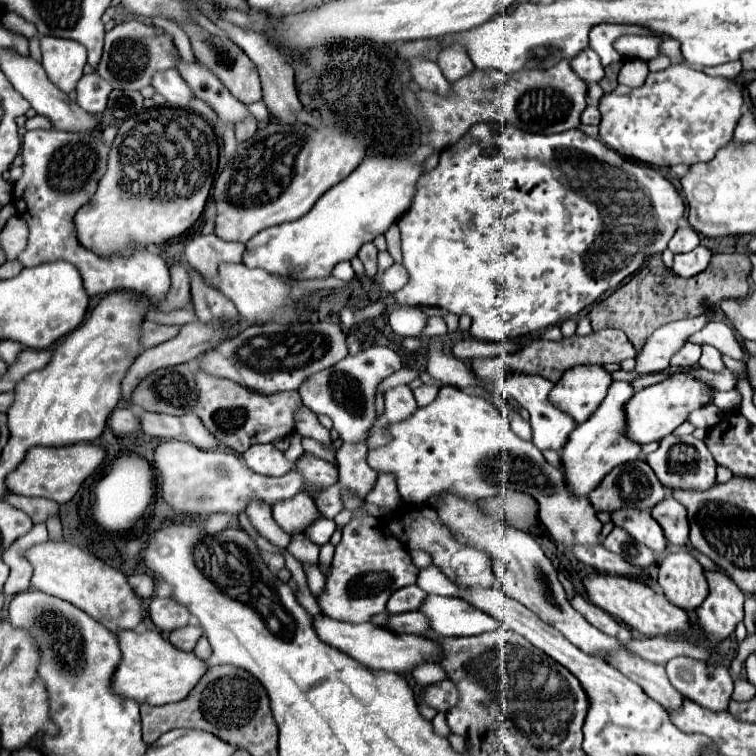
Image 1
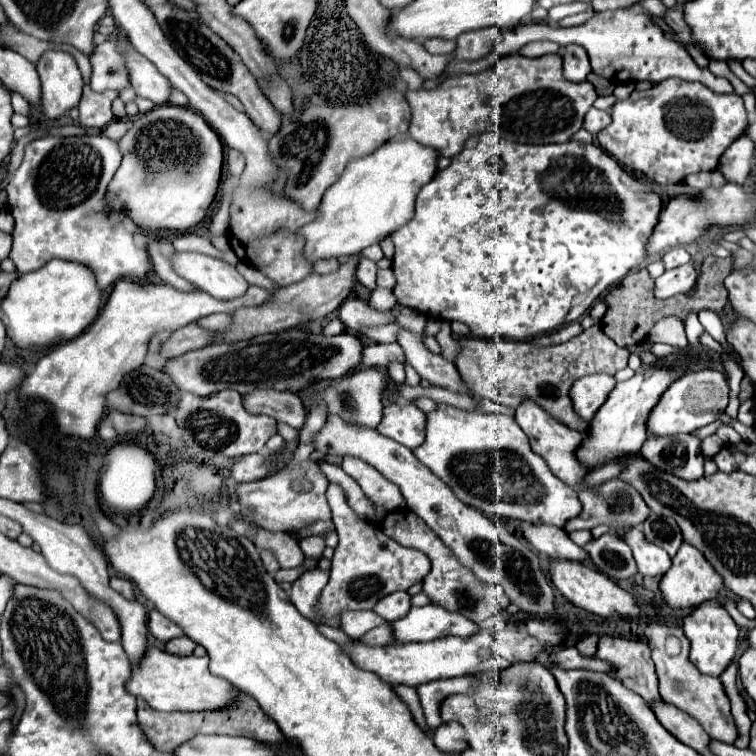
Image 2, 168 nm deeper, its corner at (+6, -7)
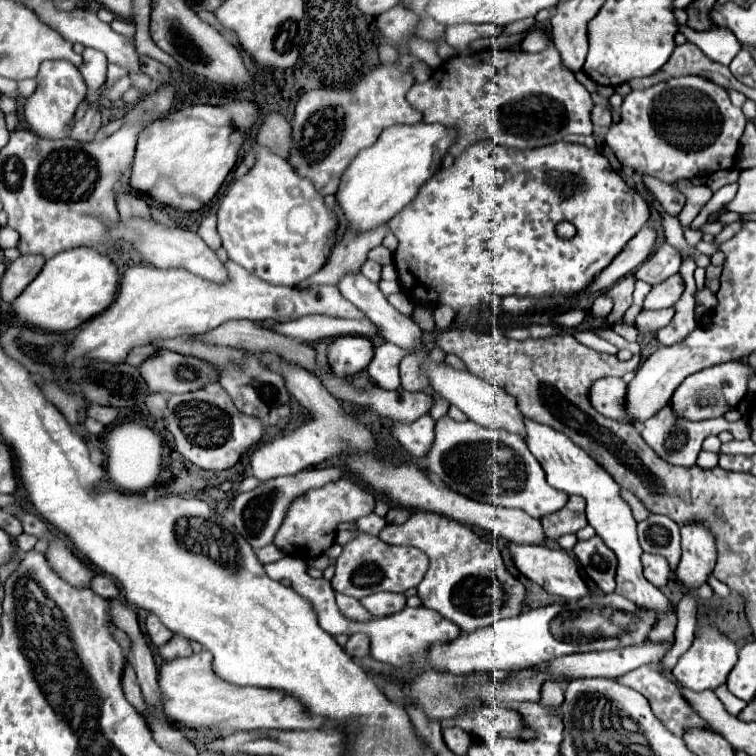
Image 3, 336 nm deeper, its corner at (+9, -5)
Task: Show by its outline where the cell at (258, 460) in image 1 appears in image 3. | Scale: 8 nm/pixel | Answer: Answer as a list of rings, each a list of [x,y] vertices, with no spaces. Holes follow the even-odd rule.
[[[368,514],[368,516],[362,516],[360,520],[356,520],[358,528],[366,534],[374,534],[378,536],[378,532],[386,526],[386,520],[382,516],[376,516],[376,514]]]

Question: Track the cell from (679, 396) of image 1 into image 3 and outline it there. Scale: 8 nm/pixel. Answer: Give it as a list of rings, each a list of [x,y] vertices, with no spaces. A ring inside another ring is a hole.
[[[740,362],[736,364],[716,364],[716,368],[704,368],[704,372],[696,372],[688,376],[672,394],[670,408],[676,412],[678,418],[686,420],[706,420],[706,418],[716,418],[724,416],[728,410],[736,408],[738,402],[746,396],[748,392],[748,376],[752,374],[752,368],[742,366]]]

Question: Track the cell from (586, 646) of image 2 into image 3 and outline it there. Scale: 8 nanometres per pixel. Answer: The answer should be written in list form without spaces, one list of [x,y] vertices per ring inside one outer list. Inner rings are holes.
[[[552,680],[548,684],[544,684],[542,688],[542,704],[548,704],[548,706],[560,706],[562,704],[562,694],[564,694],[564,688],[566,688],[566,682],[556,682],[552,684]]]

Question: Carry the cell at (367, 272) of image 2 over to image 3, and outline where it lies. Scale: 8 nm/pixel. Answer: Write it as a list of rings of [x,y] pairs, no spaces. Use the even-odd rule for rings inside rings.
[[[366,260],[360,272],[362,272],[368,280],[372,280],[372,282],[380,282],[380,268],[382,268],[380,264],[376,264],[376,262],[372,262],[372,260]]]

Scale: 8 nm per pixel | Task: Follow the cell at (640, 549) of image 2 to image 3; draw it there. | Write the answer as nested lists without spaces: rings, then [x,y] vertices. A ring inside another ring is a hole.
[[[644,552],[642,554],[642,566],[644,566],[644,576],[648,582],[652,582],[654,586],[662,588],[668,580],[670,580],[670,568],[668,562],[662,556]]]

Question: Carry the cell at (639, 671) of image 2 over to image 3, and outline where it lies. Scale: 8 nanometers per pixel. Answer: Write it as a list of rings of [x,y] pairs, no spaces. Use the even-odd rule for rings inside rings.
[[[650,666],[636,668],[620,678],[616,678],[620,684],[630,686],[644,694],[650,702],[650,708],[654,716],[676,736],[682,736],[686,728],[702,726],[706,728],[704,720],[692,712],[688,702],[682,698],[676,684],[672,684],[668,678],[652,670]]]

